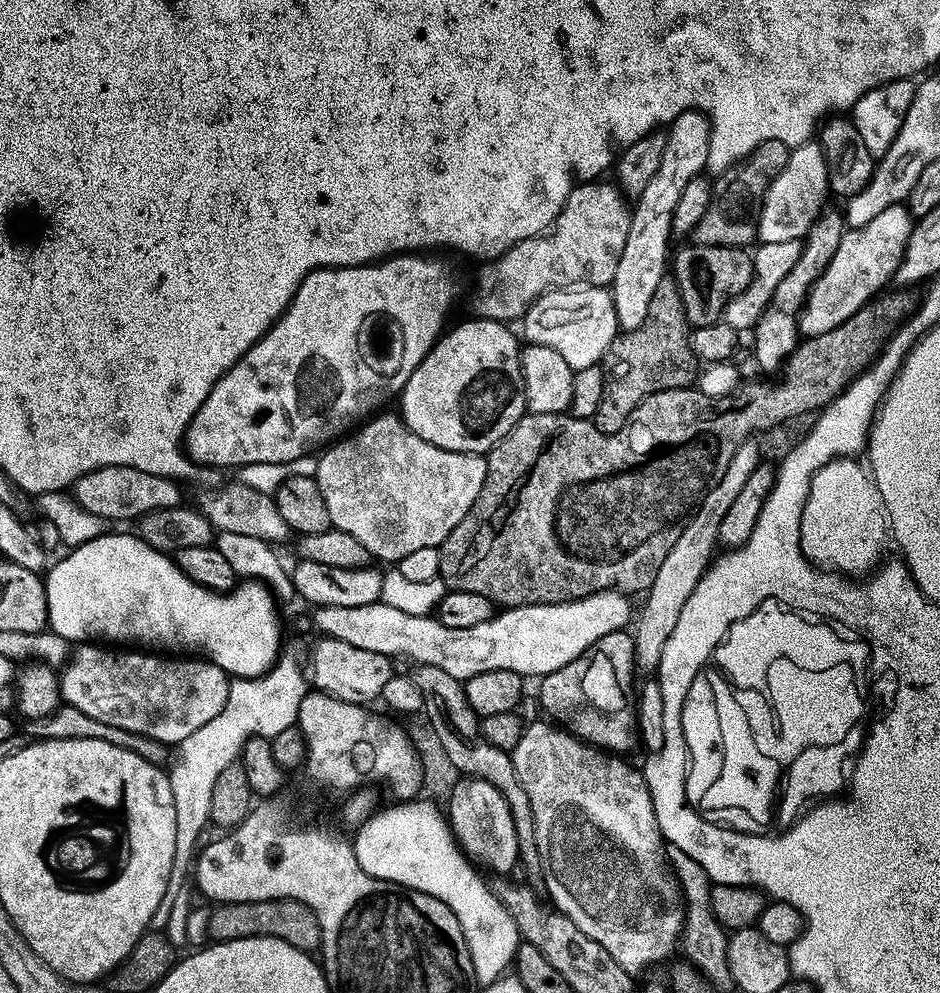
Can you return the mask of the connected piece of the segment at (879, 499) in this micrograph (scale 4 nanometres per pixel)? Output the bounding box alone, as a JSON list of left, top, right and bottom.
[800,456,890,576]

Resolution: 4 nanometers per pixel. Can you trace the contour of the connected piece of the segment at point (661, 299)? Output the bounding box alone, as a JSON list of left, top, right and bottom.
[594,278,694,436]

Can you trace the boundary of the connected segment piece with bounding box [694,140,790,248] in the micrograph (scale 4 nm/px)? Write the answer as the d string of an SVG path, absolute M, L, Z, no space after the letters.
M762 142L739 164L731 164L715 177L710 206L698 222L694 240L700 246L744 248L758 236L758 220L754 213L764 198L764 191L785 166L788 165L789 145L782 142Z

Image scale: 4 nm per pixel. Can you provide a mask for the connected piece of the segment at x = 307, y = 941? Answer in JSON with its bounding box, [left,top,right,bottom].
[208,900,320,954]

